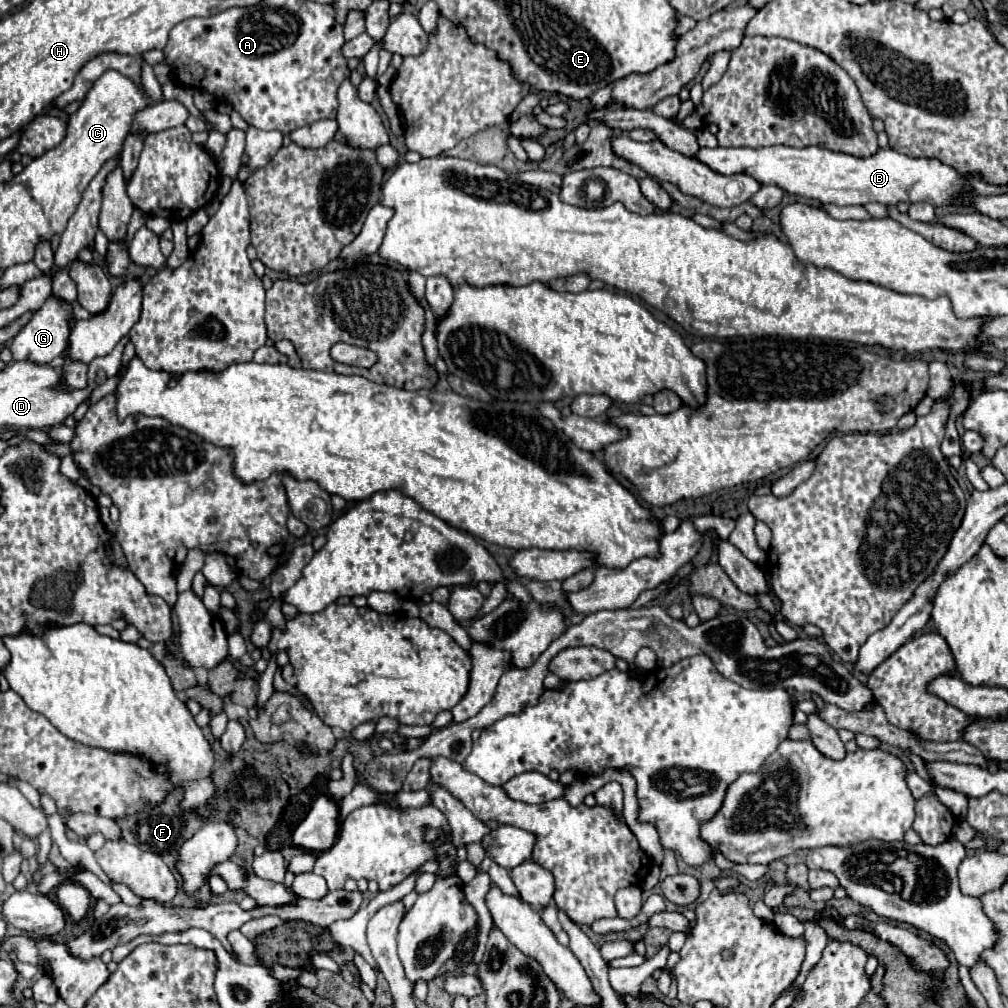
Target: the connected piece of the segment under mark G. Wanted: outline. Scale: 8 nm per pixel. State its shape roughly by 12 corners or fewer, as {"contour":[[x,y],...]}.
{"contour":[[51,295],[11,343],[47,365],[69,341],[73,305]]}

